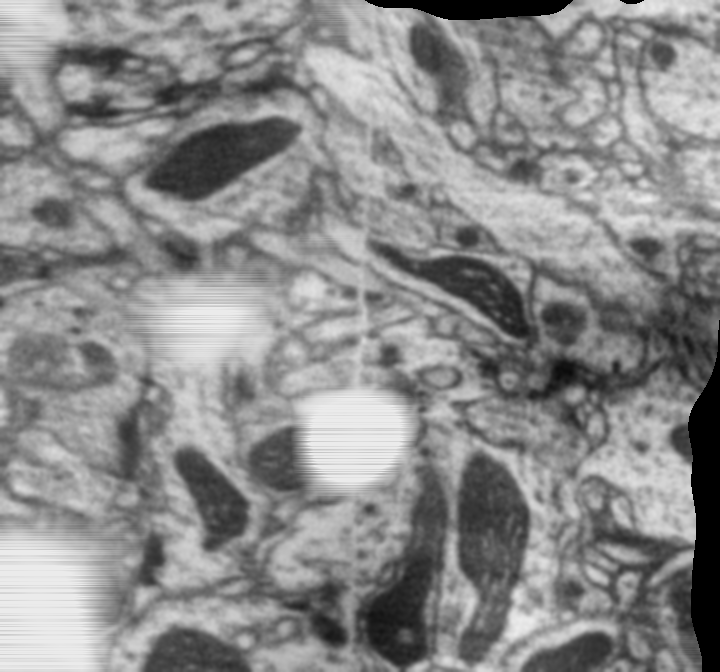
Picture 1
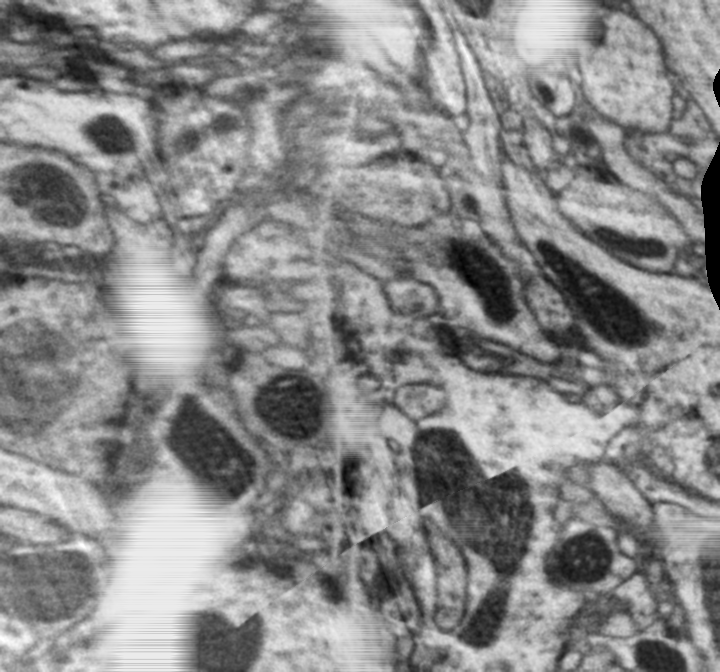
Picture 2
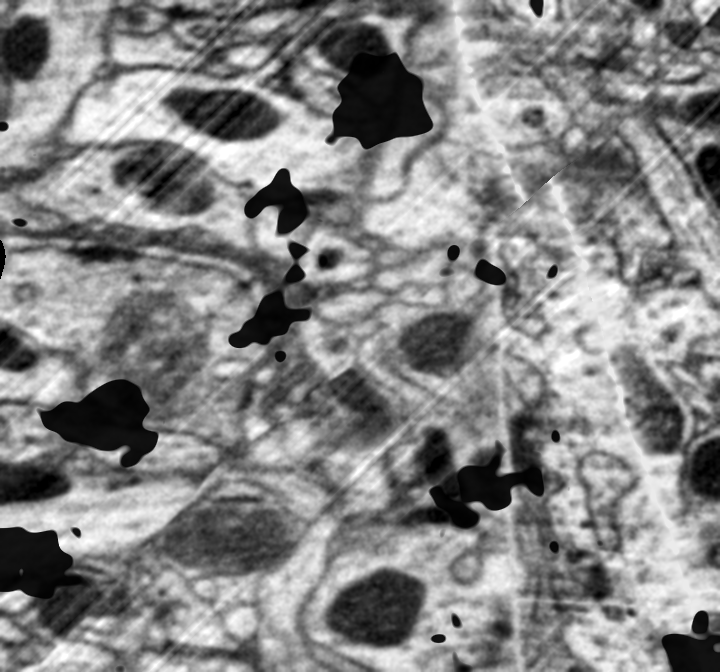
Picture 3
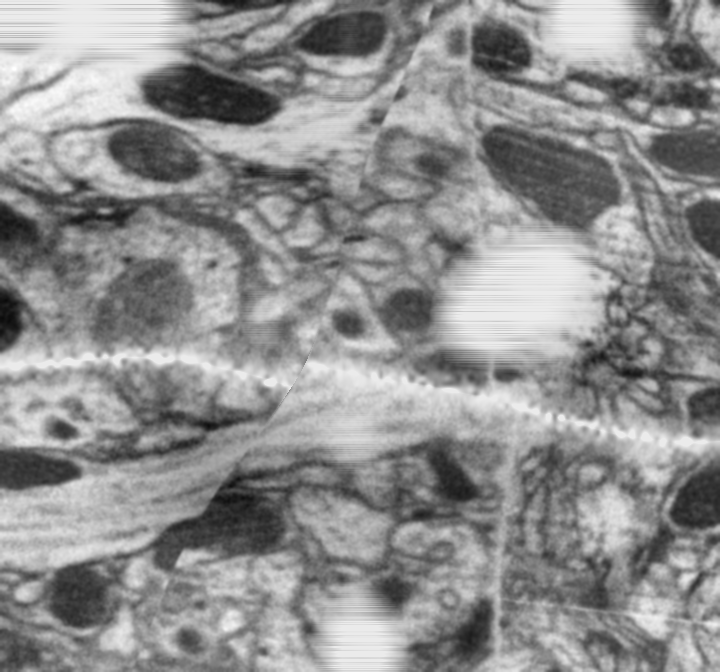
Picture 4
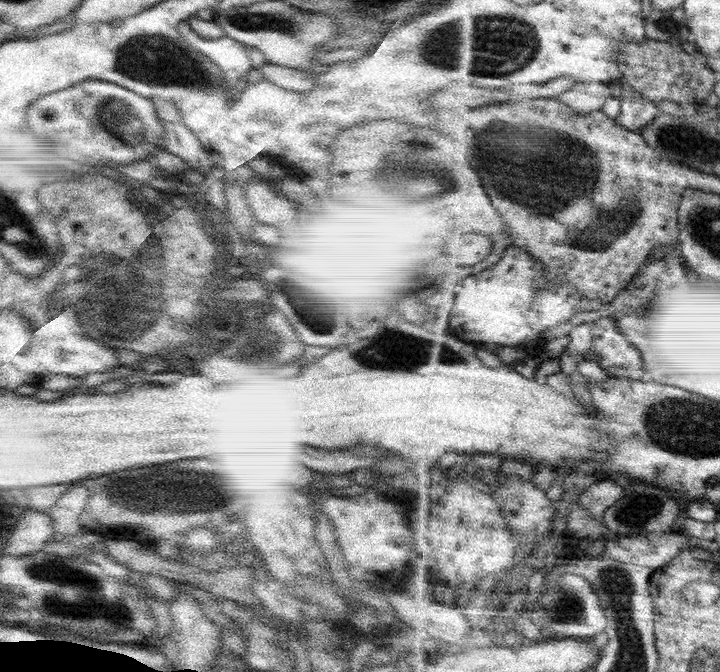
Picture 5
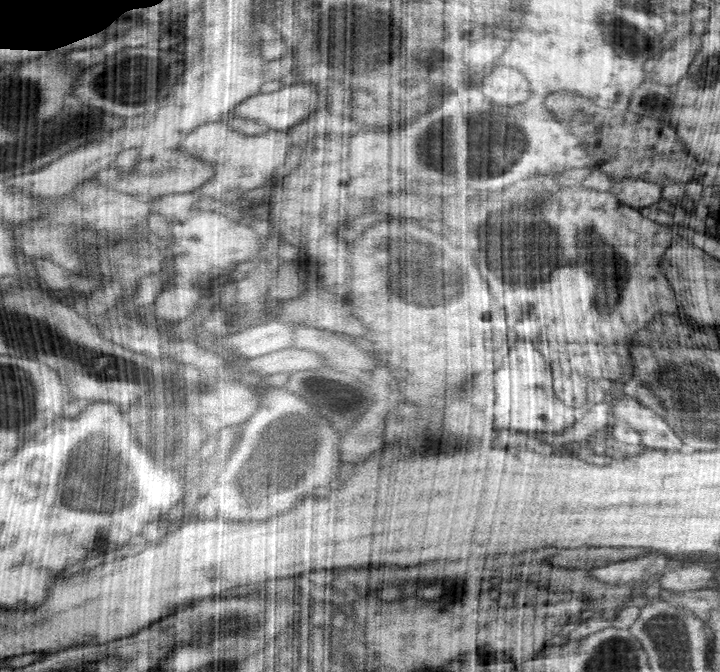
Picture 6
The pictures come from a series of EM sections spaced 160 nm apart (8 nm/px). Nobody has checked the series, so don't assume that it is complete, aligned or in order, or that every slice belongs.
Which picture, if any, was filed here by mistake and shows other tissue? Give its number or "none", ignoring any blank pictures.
none

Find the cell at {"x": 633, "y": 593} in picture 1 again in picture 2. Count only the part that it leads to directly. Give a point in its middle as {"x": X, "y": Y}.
{"x": 639, "y": 600}

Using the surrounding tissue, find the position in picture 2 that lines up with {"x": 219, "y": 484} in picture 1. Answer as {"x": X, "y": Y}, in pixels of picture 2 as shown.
{"x": 226, "y": 449}

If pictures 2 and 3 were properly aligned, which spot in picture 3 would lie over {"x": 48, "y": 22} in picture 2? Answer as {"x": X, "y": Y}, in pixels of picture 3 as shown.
{"x": 167, "y": 13}

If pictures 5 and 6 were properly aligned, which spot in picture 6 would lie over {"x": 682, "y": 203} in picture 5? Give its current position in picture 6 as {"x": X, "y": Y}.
{"x": 667, "y": 261}

